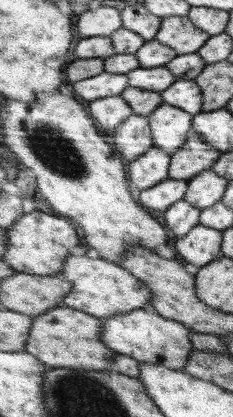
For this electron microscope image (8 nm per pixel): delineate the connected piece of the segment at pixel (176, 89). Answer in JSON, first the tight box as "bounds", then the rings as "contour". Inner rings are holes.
{"bounds":[160,80,202,115],"contour":[[[194,80],[175,81],[164,91],[161,91],[160,95],[162,95],[164,104],[180,107],[193,115],[202,111],[202,91],[200,91],[200,85]]]}

